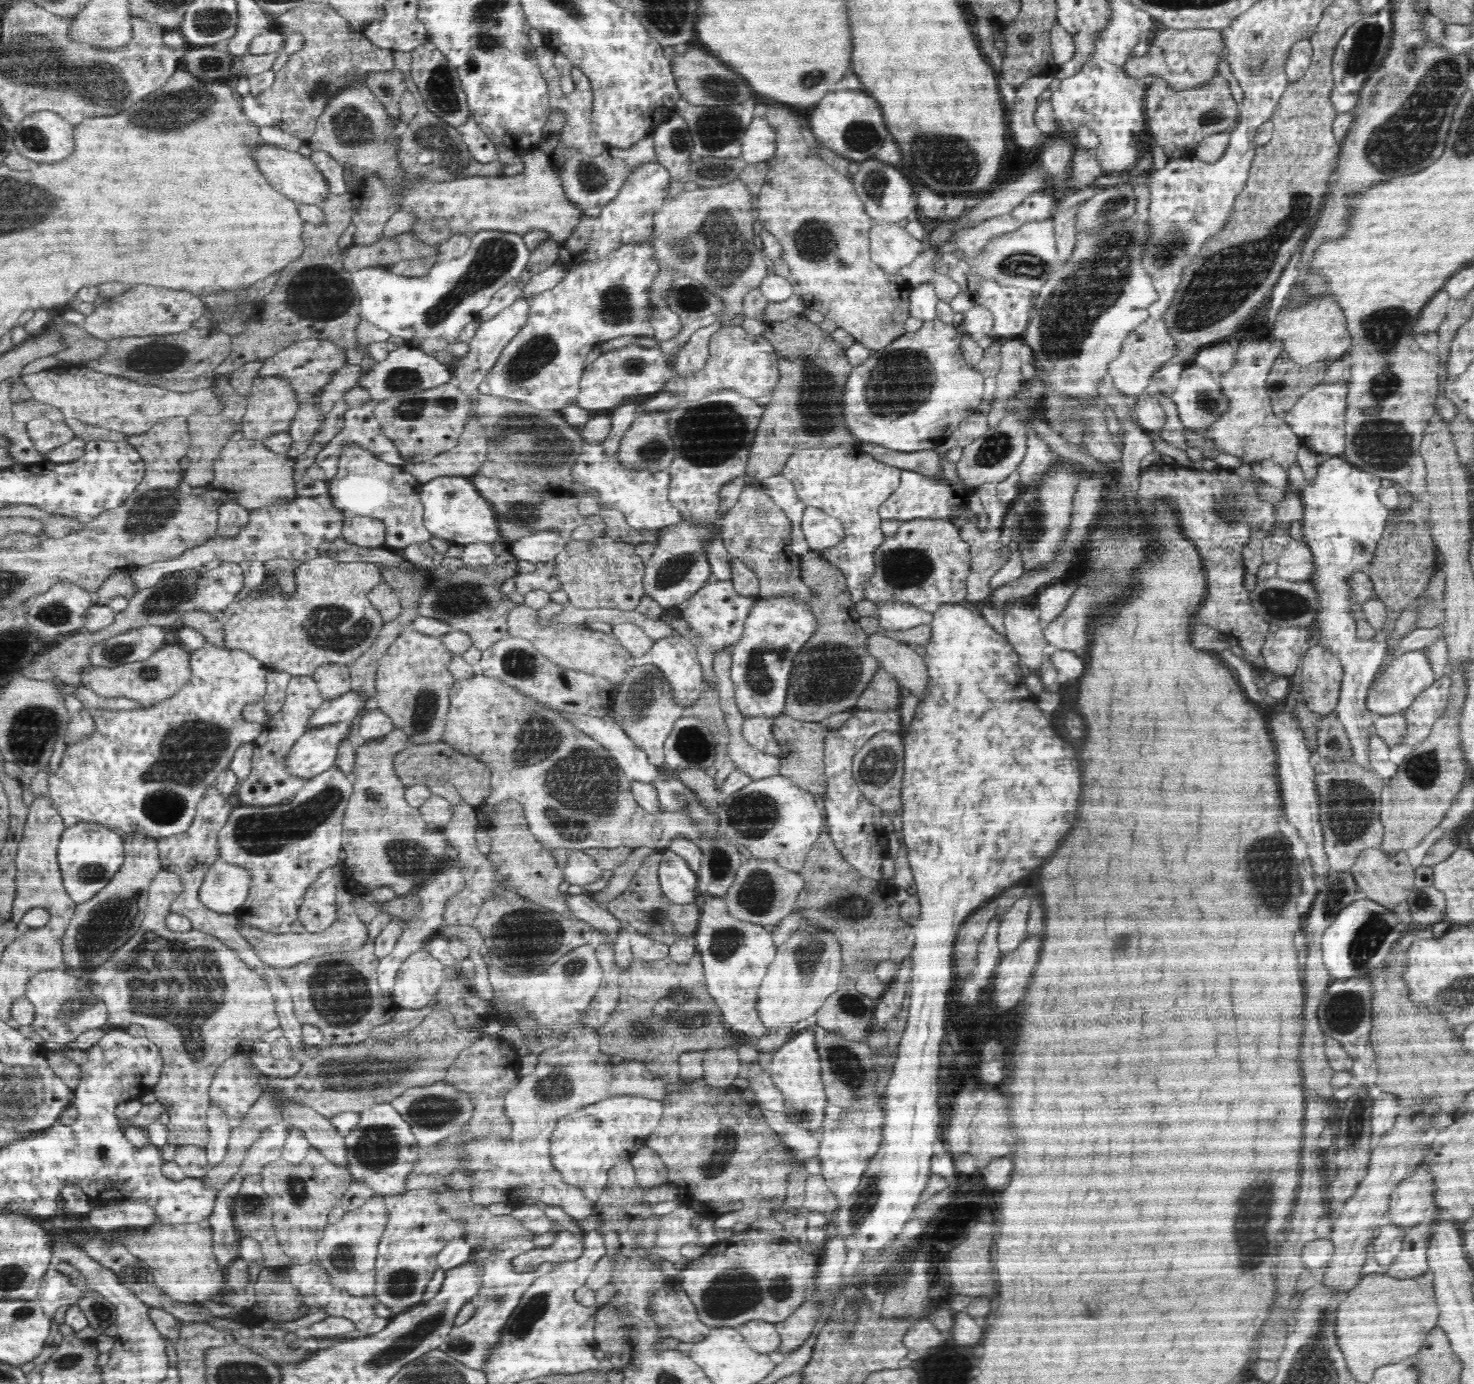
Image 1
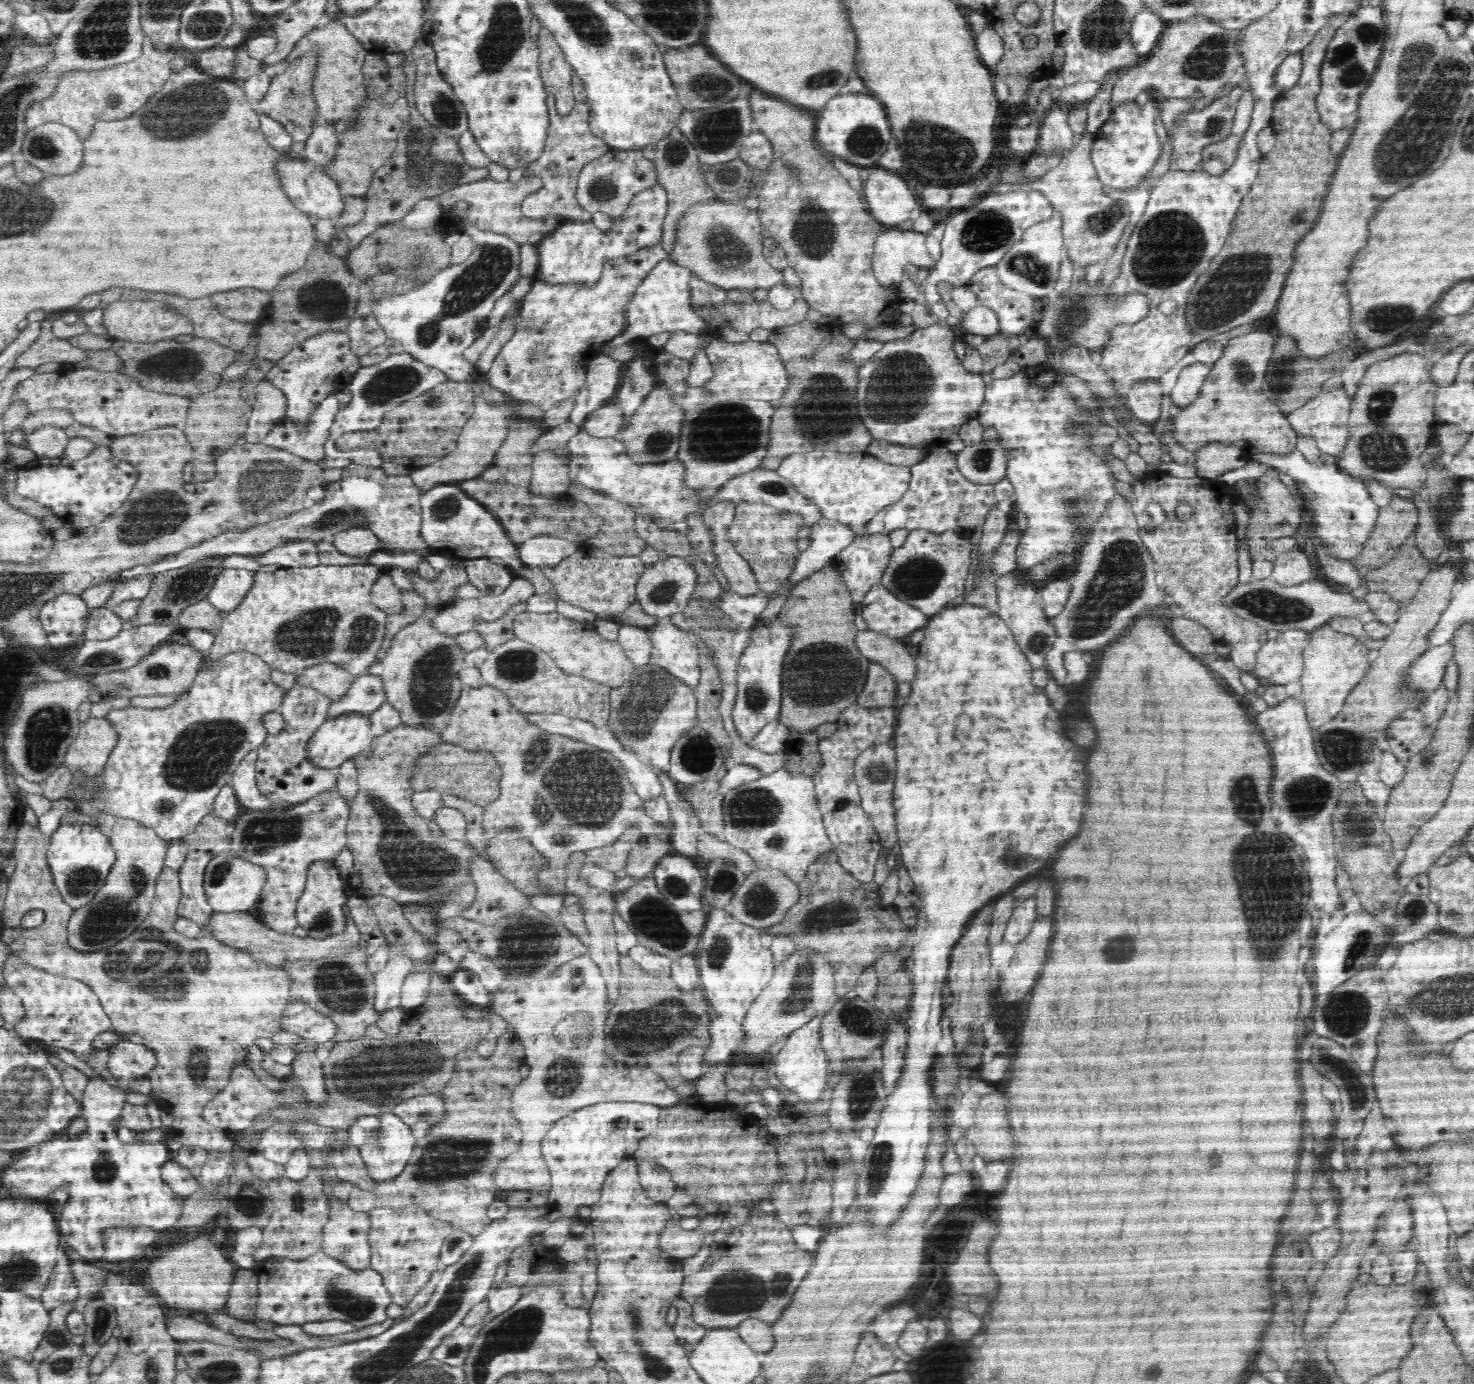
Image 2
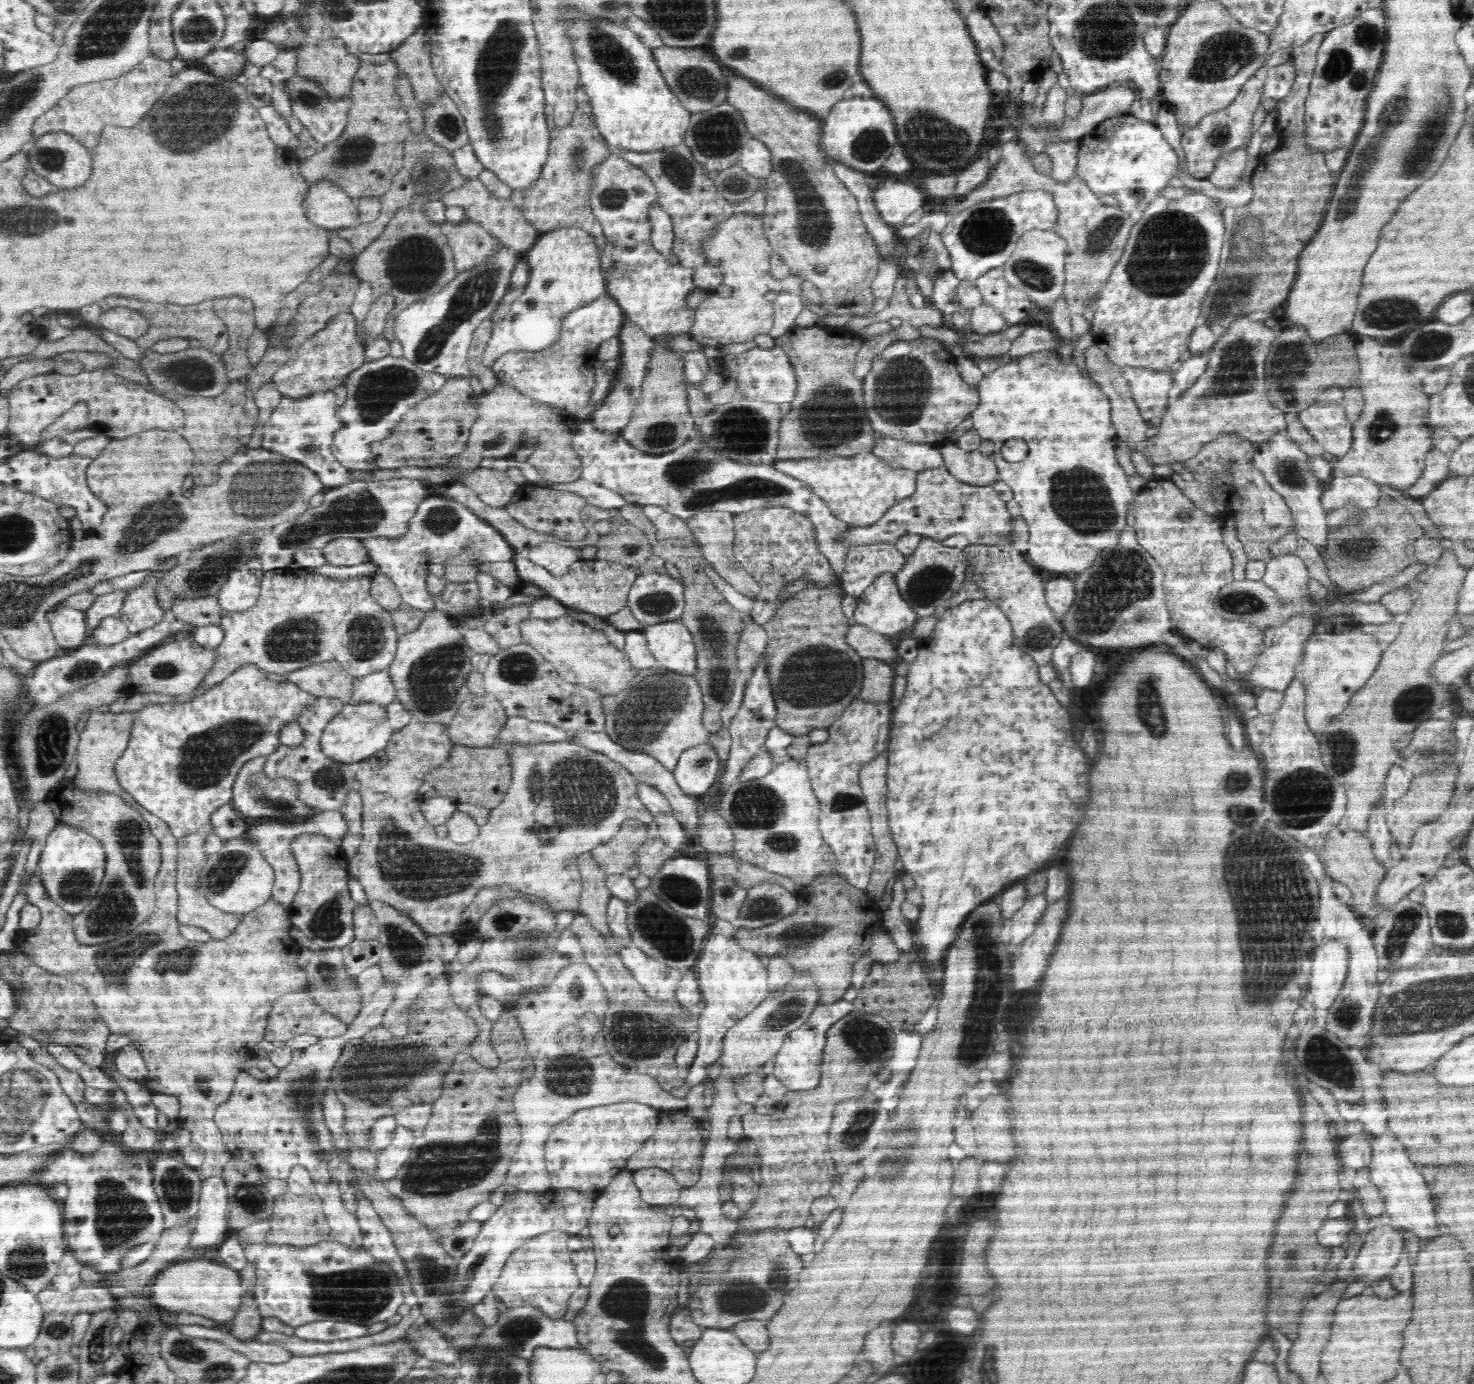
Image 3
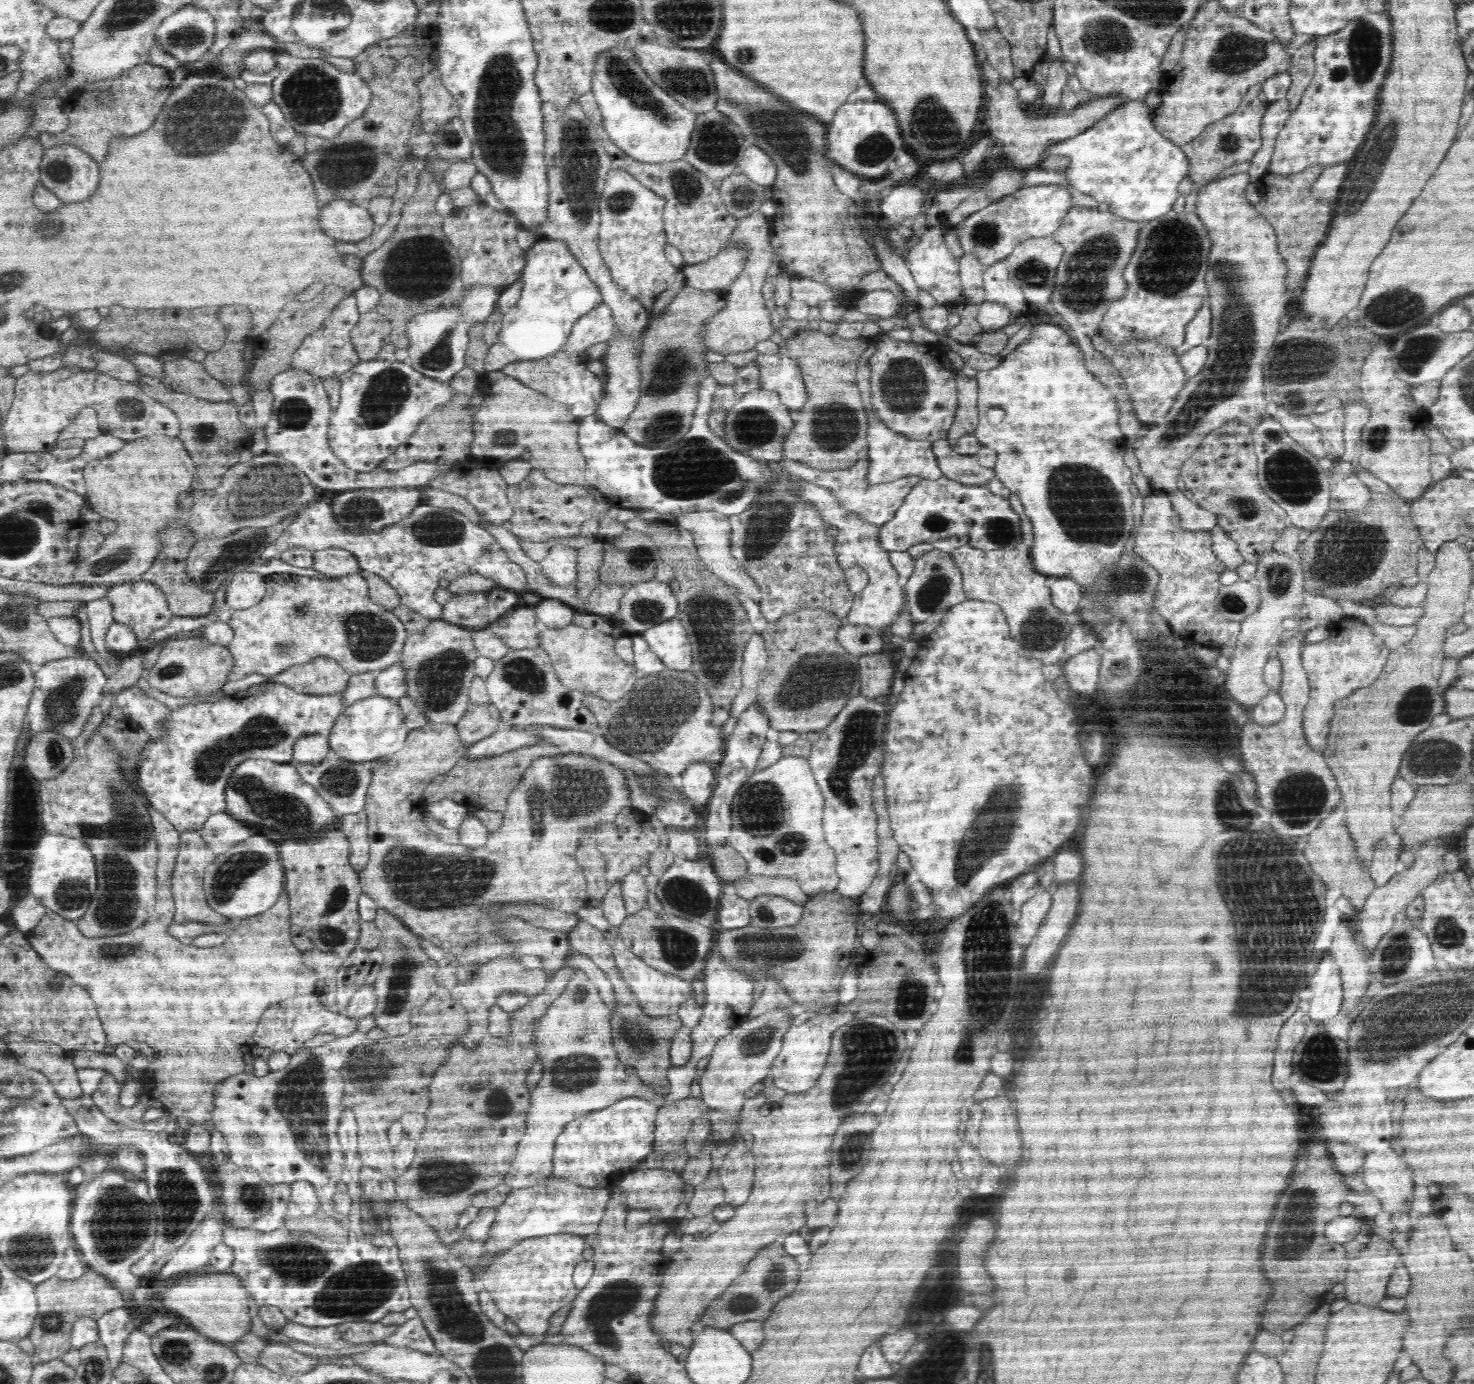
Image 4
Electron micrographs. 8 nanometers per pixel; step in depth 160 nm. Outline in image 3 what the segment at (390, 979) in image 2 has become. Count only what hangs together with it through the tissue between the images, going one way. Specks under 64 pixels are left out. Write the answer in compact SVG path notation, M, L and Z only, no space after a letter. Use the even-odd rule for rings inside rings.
M383 982L378 994L374 994L372 1000L369 998L365 1001L365 1004L366 1002L370 1004L360 1010L356 1020L348 1026L346 1034L338 1038L317 1039L320 1042L314 1046L293 1050L292 1062L287 1064L286 1068L279 1070L276 1076L258 1079L245 1071L240 1072L230 1098L220 1104L220 1108L216 1108L216 1116L214 1116L220 1132L224 1134L223 1140L228 1150L234 1156L240 1154L240 1158L252 1166L258 1166L260 1172L264 1172L264 1176L286 1180L296 1164L308 1168L314 1180L314 1193L323 1200L324 1214L330 1218L330 1222L334 1222L330 1224L334 1230L327 1236L332 1236L342 1244L348 1244L350 1248L362 1244L363 1234L359 1223L356 1224L356 1230L352 1230L352 1216L342 1203L339 1183L344 1180L346 1174L342 1172L345 1169L340 1166L342 1164L340 1156L332 1146L332 1134L324 1124L322 1100L324 1100L324 1092L330 1086L330 1076L340 1058L342 1048L350 1040L362 1038L372 1028L382 1024L382 1016L386 1008L392 1004L394 991L393 982Z

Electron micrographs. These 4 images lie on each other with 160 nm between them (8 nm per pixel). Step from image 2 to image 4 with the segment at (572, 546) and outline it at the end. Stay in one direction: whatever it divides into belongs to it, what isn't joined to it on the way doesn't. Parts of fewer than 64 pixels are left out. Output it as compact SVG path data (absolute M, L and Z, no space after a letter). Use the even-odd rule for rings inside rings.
M558 544L548 550L544 560L539 562L543 573L556 586L568 586L577 580L577 550L564 544Z

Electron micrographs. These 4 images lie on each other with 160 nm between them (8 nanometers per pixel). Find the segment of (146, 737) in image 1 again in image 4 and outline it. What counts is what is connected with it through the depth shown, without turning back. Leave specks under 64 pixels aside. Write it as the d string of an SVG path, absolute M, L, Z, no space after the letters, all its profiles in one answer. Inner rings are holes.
M271 682L236 691L219 702L178 707L171 710L169 718L162 726L168 734L162 738L151 739L143 750L139 770L136 770L137 774L133 776L134 783L138 781L136 786L146 796L146 800L161 812L178 832L199 830L211 814L225 811L225 788L237 764L248 759L290 763L298 738L306 734L328 733L346 708L344 691L336 694L309 695L297 693L284 684Z

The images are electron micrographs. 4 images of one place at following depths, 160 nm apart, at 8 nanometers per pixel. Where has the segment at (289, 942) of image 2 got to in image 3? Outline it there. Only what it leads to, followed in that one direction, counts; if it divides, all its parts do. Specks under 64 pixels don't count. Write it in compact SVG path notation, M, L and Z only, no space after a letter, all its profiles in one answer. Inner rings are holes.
M206 830L181 836L177 839L178 845L178 864L177 866L177 893L178 893L178 910L177 920L179 925L196 926L207 930L212 939L222 940L228 938L232 931L238 927L243 915L226 913L212 906L201 889L200 873L208 860L208 853L204 851L206 844Z

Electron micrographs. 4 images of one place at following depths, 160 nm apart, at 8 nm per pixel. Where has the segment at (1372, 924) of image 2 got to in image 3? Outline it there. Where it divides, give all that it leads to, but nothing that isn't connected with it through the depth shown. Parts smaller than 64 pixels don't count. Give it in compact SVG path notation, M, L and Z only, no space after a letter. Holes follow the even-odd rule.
M1326 942L1324 946L1318 946L1318 950L1314 952L1314 966L1310 974L1310 994L1314 996L1314 1008L1328 1010L1334 1004L1346 978L1346 970L1348 970L1348 950L1344 944Z

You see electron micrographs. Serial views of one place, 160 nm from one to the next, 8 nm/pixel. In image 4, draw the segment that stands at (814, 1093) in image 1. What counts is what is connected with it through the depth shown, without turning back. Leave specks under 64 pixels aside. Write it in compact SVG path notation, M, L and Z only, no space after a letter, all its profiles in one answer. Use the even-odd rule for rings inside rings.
M810 1010L805 1011L791 1022L788 1032L783 1036L782 1048L778 1056L774 1059L772 1066L768 1069L768 1076L772 1076L773 1084L778 1088L798 1094L804 1090L810 1090L816 1080L822 1076L828 1052L830 1052L830 1040L832 1034L848 1024L852 1020L850 1012L834 1012L834 1014L818 1014Z

